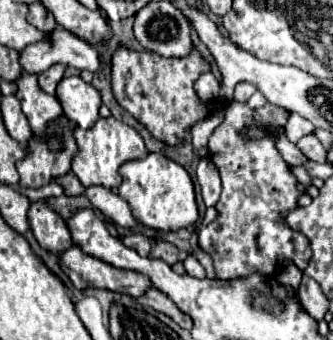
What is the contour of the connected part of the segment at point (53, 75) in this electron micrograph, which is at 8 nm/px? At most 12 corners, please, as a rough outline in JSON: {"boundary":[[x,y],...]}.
{"boundary":[[52,65],[38,75],[44,93],[54,95],[58,81],[64,77],[64,65]]}

